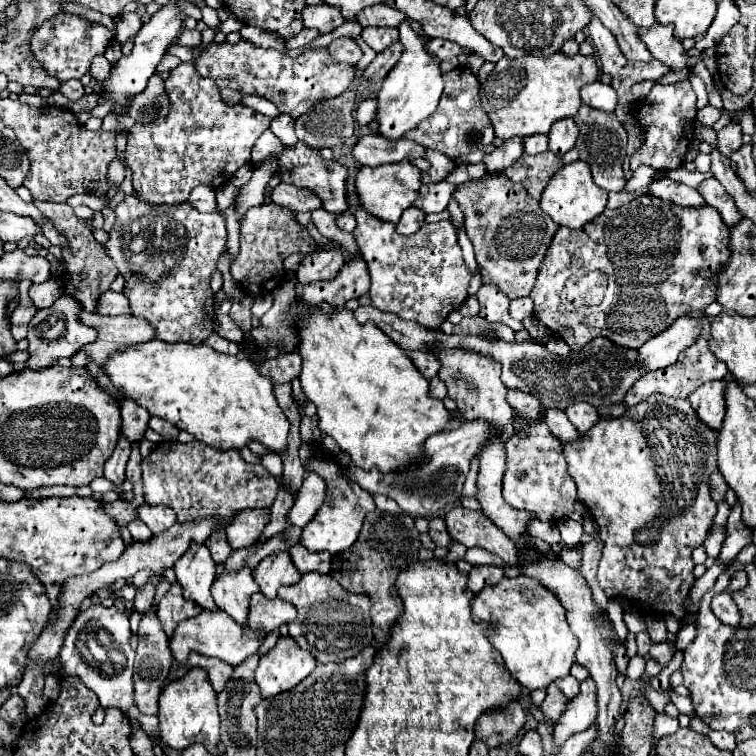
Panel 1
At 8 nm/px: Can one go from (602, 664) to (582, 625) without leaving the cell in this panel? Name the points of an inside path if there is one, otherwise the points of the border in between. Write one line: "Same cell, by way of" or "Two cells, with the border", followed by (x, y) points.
Same cell, by way of (602, 662)

